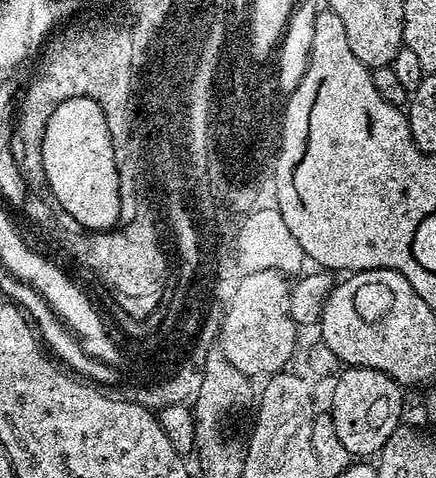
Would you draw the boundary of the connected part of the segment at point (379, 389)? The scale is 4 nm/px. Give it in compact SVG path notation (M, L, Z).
M349 366L341 369L335 382L330 413L342 445L353 456L378 455L390 434L402 423L400 413L404 410L405 391L390 376L368 367Z

